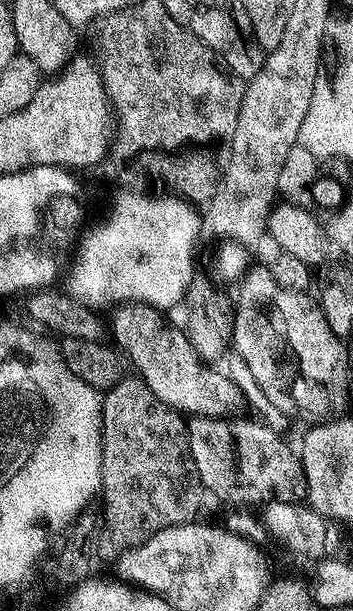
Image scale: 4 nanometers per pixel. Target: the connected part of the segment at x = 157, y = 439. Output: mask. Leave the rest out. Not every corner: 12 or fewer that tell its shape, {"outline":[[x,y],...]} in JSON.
{"outline":[[138,375],[103,396],[98,555],[190,524],[187,420]]}

